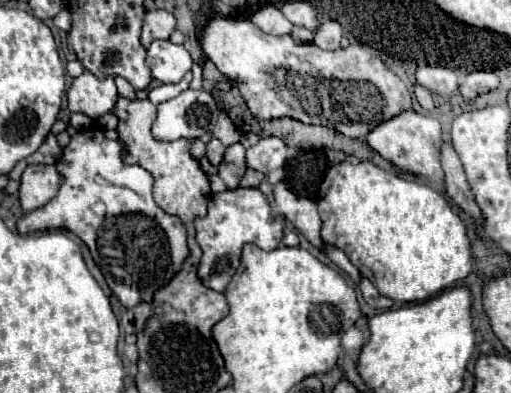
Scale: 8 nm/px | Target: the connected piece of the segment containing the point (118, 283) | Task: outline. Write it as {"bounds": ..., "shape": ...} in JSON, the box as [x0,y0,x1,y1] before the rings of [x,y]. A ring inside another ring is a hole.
{"bounds":[18,127,188,307],"shape":[[[100,127],[78,131],[70,145],[64,147],[58,163],[64,177],[56,197],[44,207],[26,213],[18,223],[18,233],[44,229],[68,229],[78,235],[92,253],[108,287],[124,307],[136,307],[142,299],[152,301],[156,289],[164,287],[182,261],[188,257],[184,223],[164,213],[152,199],[152,177],[138,165],[122,163],[122,145],[106,139]],[[96,205],[104,205],[102,213],[94,213]]]}

